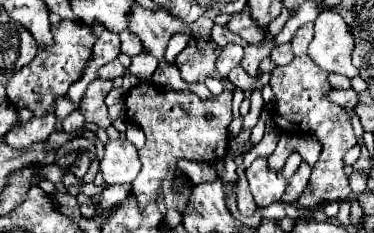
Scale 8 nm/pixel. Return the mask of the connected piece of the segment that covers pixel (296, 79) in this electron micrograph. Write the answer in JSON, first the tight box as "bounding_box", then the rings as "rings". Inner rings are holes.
{"bounding_box":[272,22,356,210],"rings":[[[312,22],[304,24],[292,38],[294,60],[288,66],[280,66],[278,70],[272,70],[272,90],[276,94],[276,116],[274,116],[276,126],[290,134],[300,134],[300,132],[314,134],[322,142],[320,160],[312,166],[312,176],[308,186],[310,190],[306,190],[300,196],[300,206],[314,210],[322,202],[332,202],[332,200],[340,202],[350,198],[352,190],[348,184],[348,176],[344,172],[344,154],[352,146],[356,146],[356,136],[352,132],[348,112],[324,98],[324,94],[330,90],[328,72],[320,70],[308,58],[306,48],[310,40],[312,40]]]}

